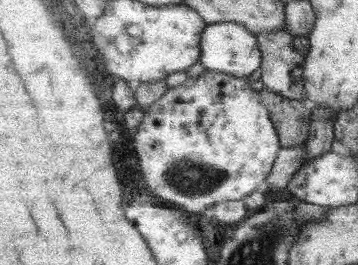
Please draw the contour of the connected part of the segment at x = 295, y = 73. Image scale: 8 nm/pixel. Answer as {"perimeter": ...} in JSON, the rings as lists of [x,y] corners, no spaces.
{"perimeter":[[[288,30],[257,36],[263,55],[261,82],[284,98],[307,103],[306,57],[296,52],[292,37]]]}

